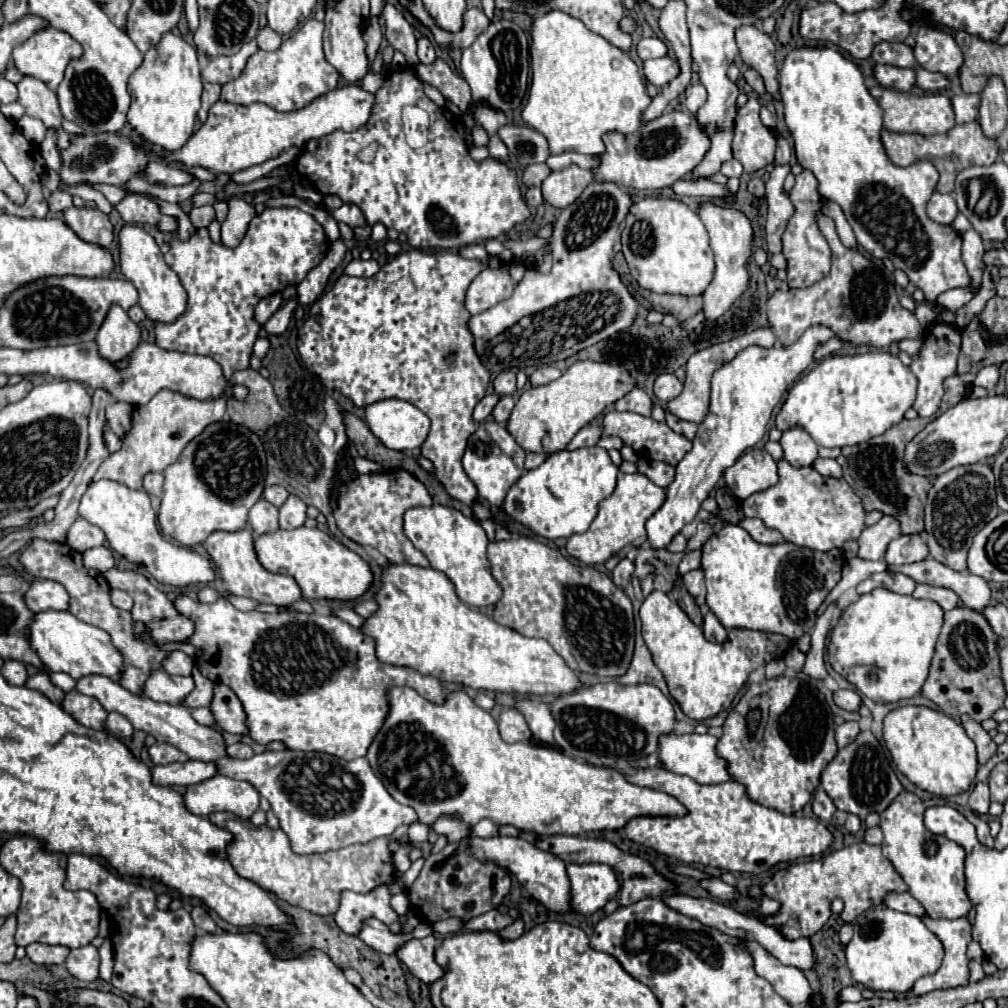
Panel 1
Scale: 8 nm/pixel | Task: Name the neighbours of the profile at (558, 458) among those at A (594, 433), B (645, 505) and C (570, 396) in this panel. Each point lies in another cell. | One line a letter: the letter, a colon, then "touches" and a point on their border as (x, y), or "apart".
A: touches (581, 447)
B: touches (598, 508)
C: touches (557, 451)

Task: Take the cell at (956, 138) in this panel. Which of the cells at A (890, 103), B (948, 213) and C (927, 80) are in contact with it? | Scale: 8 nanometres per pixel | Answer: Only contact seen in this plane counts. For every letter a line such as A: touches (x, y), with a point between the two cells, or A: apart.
A: touches (918, 133)
B: touches (943, 192)
C: apart

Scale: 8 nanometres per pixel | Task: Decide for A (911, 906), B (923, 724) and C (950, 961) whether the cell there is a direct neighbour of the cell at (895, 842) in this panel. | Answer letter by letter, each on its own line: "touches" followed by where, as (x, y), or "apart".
A: touches (919, 902)
B: touches (941, 797)
C: touches (945, 918)

